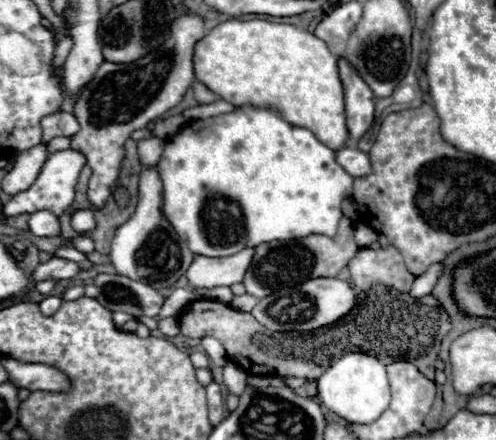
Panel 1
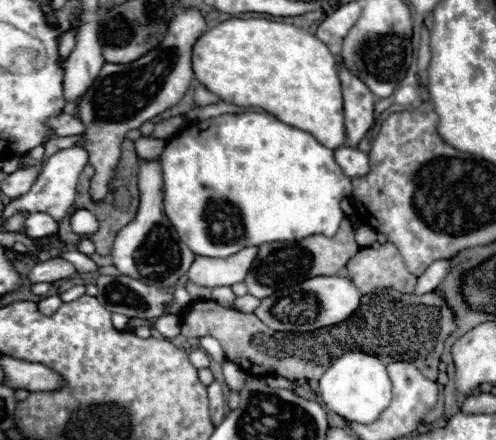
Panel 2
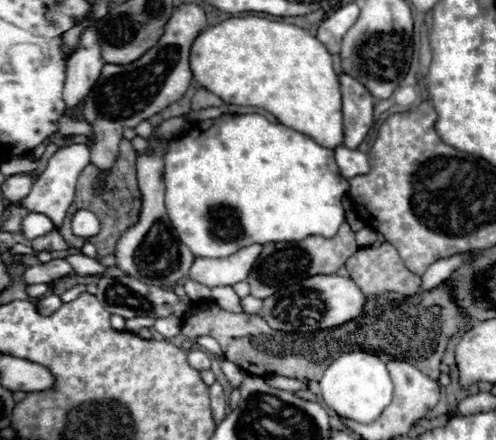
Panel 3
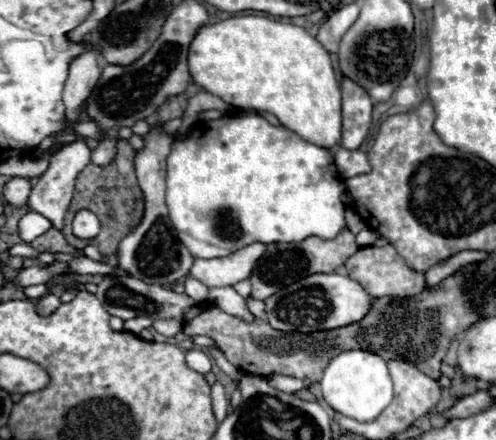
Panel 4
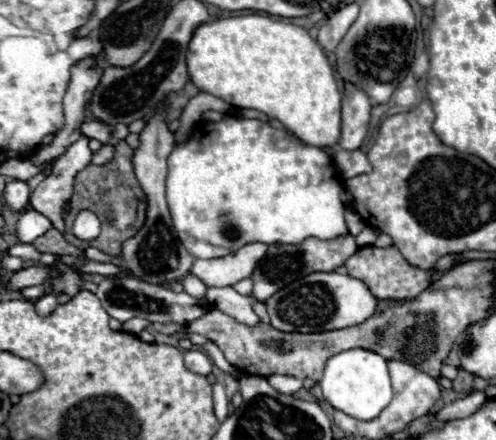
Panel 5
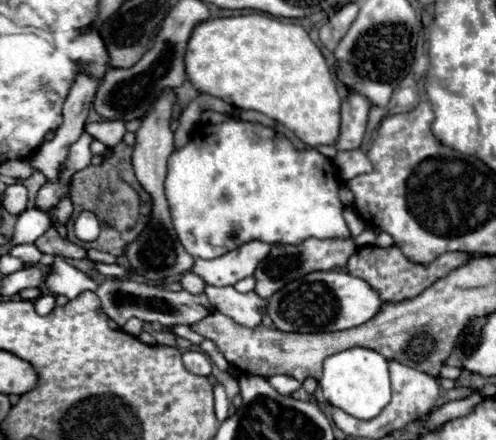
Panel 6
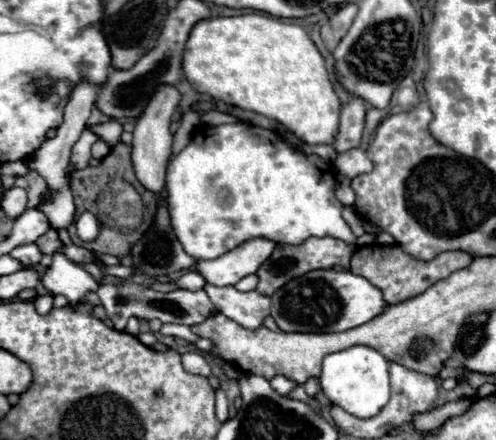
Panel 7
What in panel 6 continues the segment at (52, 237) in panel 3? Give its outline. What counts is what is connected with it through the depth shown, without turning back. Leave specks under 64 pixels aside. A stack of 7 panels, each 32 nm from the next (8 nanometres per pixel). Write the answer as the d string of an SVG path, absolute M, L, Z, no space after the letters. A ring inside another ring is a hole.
M52 226L45 234L42 234L38 240L35 241L40 252L44 254L60 254L66 258L74 258L74 260L84 260L88 258L88 252L80 246L76 246L72 242L66 242L60 238L60 234L54 226Z

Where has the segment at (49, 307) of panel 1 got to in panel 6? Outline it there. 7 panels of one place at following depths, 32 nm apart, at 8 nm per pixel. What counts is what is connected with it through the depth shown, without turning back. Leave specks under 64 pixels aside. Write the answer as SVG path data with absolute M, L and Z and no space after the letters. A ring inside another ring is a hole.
M54 294L40 296L38 300L34 300L34 304L36 304L36 312L38 312L40 316L46 316L46 314L52 312L52 308L54 308Z

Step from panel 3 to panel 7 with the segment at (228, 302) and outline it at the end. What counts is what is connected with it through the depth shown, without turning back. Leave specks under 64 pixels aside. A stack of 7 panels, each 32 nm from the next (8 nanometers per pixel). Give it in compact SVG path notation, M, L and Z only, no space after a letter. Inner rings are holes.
M208 283L204 290L211 300L213 298L218 312L244 328L256 330L264 324L264 318L270 316L270 298L256 290L238 292L234 286L218 288Z

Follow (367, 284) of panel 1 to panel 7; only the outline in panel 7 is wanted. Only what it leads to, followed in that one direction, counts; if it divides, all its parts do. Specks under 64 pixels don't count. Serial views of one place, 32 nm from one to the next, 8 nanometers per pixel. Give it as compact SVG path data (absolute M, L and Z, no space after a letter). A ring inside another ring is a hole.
M368 244L368 246L358 246L352 254L350 270L358 276L364 276L370 280L374 286L378 286L384 292L384 300L388 304L400 304L404 300L410 300L430 286L434 286L438 280L448 278L452 272L468 268L472 264L472 256L468 252L442 252L434 260L418 260L410 254L406 254L400 246L380 246L380 244Z

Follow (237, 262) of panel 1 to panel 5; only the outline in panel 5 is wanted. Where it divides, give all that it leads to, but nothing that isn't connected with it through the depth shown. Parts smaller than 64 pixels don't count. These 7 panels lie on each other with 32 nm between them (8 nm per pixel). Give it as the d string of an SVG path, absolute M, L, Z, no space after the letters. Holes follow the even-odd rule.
M252 242L222 258L196 260L190 272L198 276L206 286L234 286L242 278L252 276L256 264L266 256L266 252L266 244Z

